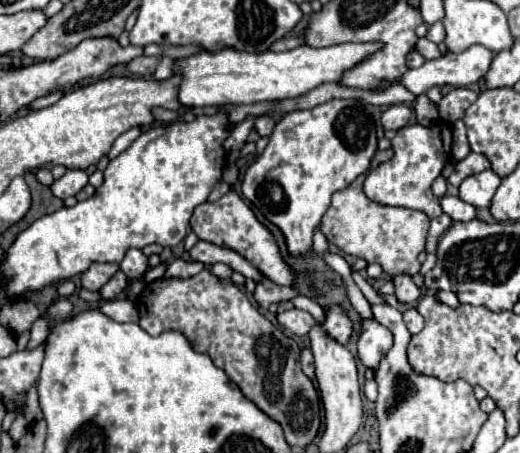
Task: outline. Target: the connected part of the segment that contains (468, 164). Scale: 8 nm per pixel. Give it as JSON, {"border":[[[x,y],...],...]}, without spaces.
{"border":[[[469,153],[463,161],[459,161],[459,163],[455,165],[455,171],[451,173],[449,183],[455,185],[455,187],[459,187],[465,177],[471,177],[471,175],[475,175],[475,173],[481,173],[481,171],[485,171],[485,169],[491,169],[489,159],[487,159],[485,155],[481,155],[481,153]]]}

